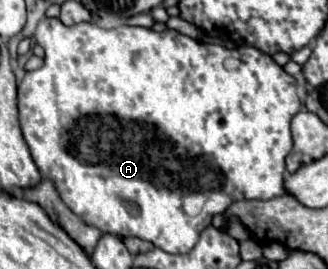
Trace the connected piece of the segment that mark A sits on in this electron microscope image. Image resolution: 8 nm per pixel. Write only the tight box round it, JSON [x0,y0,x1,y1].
[18,19,302,253]

